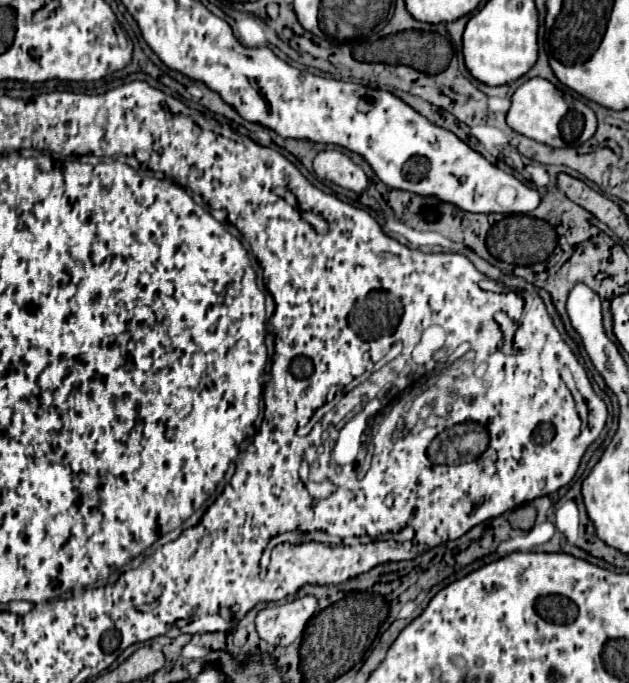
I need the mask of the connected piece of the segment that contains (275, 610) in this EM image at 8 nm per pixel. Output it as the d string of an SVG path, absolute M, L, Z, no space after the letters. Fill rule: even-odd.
M306 595L284 605L272 605L262 609L256 617L256 629L258 635L274 647L290 645L302 635L306 623L312 619L314 613L316 599Z

